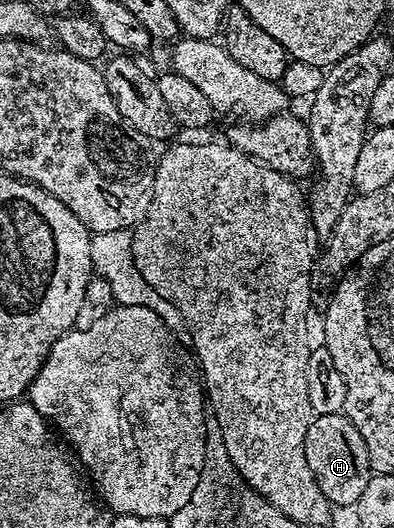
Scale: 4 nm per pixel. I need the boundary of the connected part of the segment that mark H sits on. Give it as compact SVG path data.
M344 413L312 417L311 427L305 436L305 460L309 460L309 468L313 468L317 488L325 492L332 507L356 505L365 495L365 488L373 475L365 436L357 432L355 425Z

